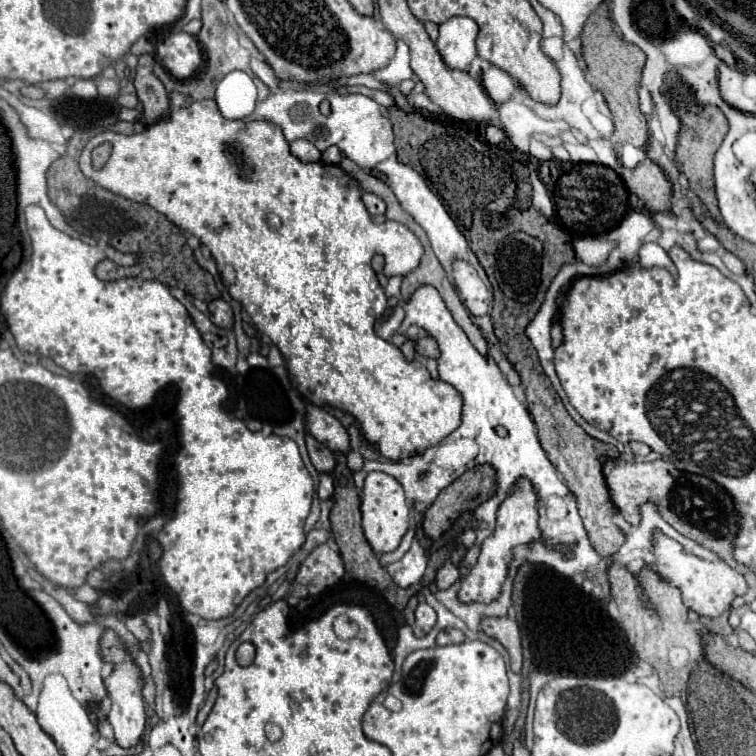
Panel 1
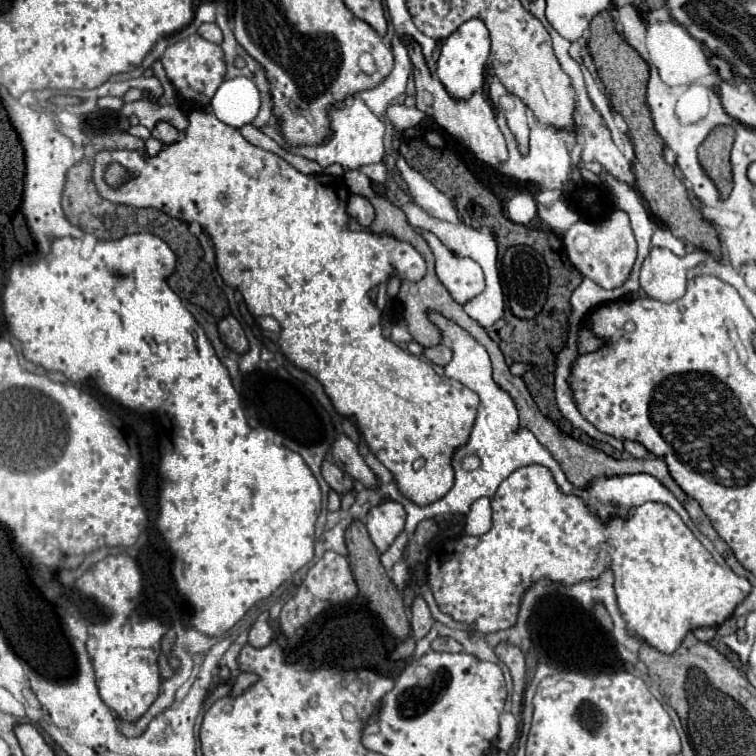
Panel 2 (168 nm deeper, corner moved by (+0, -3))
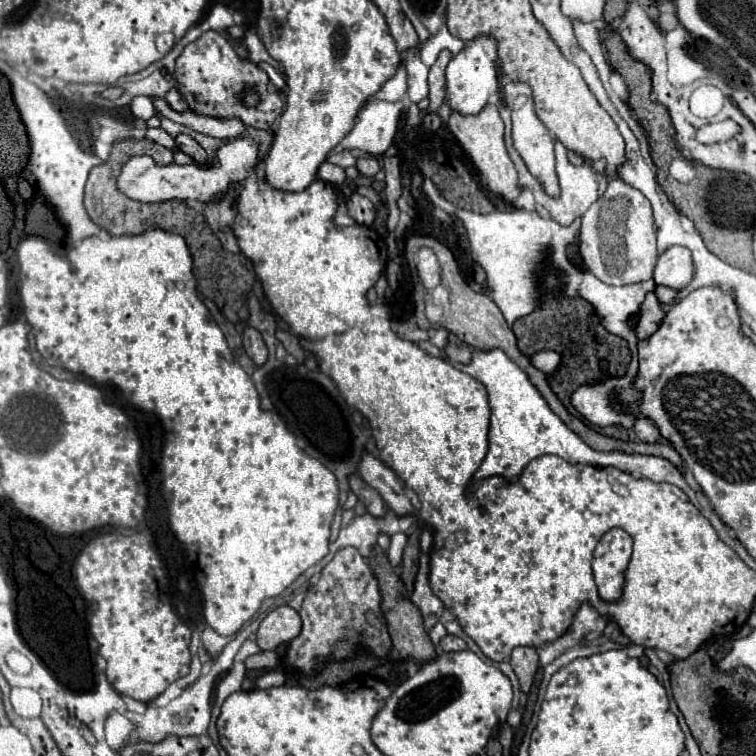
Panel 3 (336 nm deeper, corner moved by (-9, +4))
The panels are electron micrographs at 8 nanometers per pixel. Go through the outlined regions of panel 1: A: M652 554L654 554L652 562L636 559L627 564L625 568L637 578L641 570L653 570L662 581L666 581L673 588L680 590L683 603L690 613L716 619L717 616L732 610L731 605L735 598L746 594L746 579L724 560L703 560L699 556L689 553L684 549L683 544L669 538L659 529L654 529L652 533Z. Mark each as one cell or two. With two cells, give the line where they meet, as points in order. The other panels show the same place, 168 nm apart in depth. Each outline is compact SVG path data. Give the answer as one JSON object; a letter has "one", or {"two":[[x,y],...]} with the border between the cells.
{"A":"one"}

